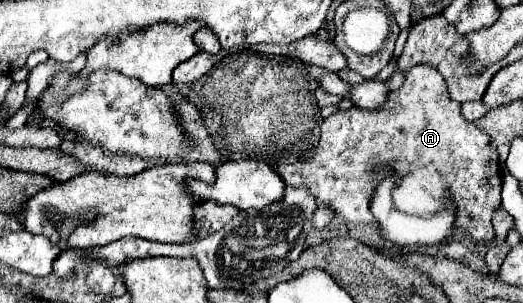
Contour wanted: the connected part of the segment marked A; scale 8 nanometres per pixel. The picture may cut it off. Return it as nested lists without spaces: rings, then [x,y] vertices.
[[[416,65],[408,69],[404,77],[402,87],[398,91],[390,91],[380,109],[350,107],[348,111],[338,111],[324,119],[320,127],[320,143],[308,153],[284,155],[274,167],[276,173],[288,187],[306,187],[316,197],[318,205],[330,207],[338,219],[354,225],[376,225],[376,219],[370,213],[372,193],[382,179],[398,175],[400,181],[392,189],[394,207],[398,211],[420,217],[436,215],[444,203],[450,201],[456,207],[456,229],[462,229],[474,241],[492,241],[496,237],[492,217],[494,213],[502,211],[500,196],[503,175],[499,173],[501,169],[496,143],[492,143],[488,135],[482,135],[480,129],[472,127],[472,123],[460,115],[460,103],[450,99],[446,81],[438,69],[430,65]]]

